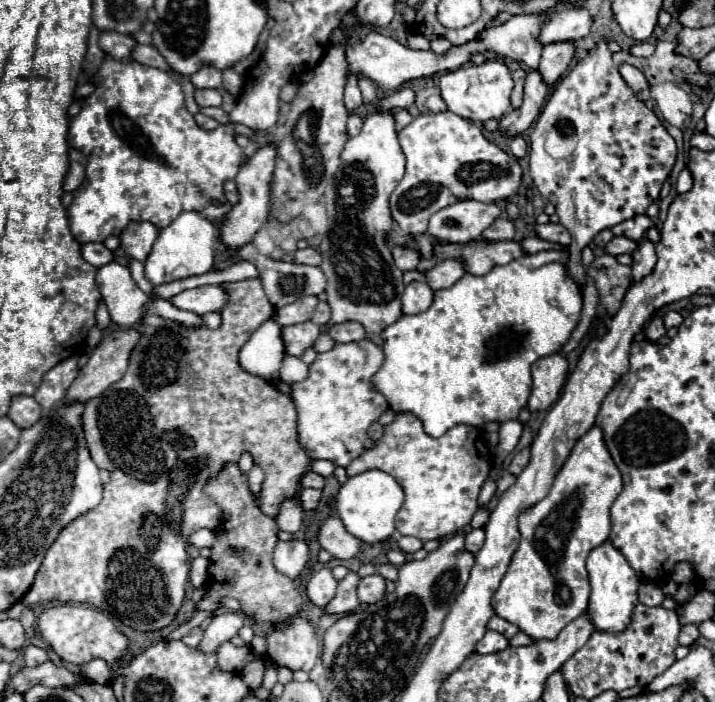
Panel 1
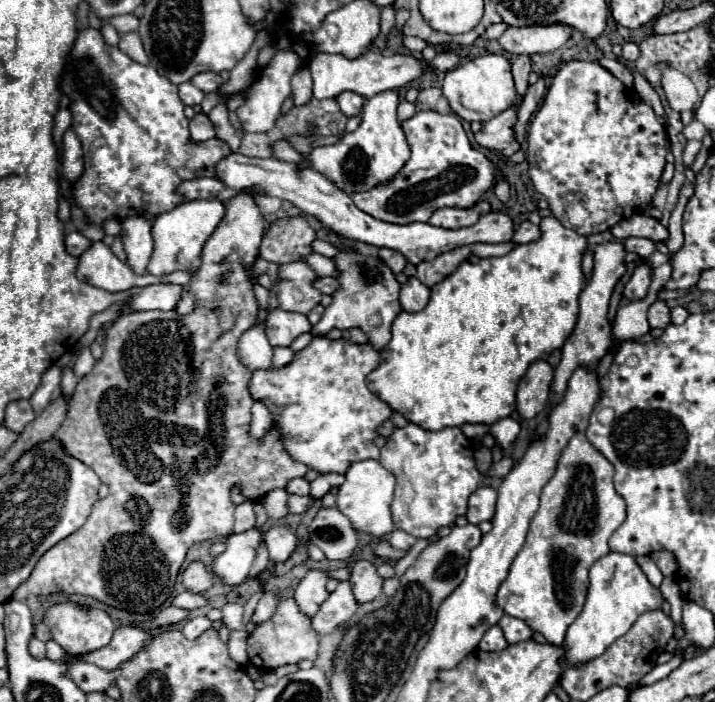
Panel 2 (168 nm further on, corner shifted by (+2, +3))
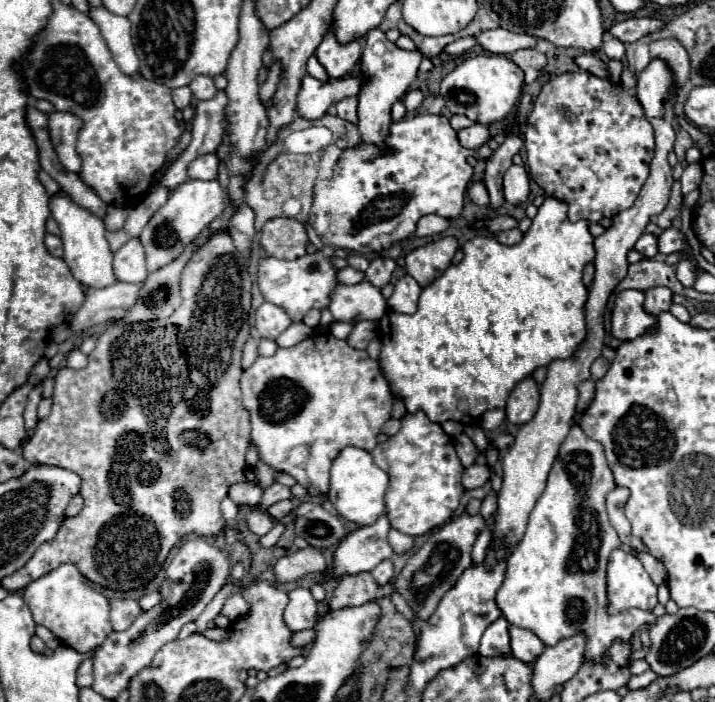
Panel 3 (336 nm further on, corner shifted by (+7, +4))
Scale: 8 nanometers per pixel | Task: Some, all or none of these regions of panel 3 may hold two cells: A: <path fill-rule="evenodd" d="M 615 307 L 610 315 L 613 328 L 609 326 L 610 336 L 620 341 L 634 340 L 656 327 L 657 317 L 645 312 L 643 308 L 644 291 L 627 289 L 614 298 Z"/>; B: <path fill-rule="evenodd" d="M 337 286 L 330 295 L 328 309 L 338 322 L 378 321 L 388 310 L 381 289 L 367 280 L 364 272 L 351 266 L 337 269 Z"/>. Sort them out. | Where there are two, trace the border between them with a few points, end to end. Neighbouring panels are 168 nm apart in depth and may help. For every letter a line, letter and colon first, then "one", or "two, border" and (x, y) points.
A: one
B: two, border (366, 277), (354, 284), (338, 283)

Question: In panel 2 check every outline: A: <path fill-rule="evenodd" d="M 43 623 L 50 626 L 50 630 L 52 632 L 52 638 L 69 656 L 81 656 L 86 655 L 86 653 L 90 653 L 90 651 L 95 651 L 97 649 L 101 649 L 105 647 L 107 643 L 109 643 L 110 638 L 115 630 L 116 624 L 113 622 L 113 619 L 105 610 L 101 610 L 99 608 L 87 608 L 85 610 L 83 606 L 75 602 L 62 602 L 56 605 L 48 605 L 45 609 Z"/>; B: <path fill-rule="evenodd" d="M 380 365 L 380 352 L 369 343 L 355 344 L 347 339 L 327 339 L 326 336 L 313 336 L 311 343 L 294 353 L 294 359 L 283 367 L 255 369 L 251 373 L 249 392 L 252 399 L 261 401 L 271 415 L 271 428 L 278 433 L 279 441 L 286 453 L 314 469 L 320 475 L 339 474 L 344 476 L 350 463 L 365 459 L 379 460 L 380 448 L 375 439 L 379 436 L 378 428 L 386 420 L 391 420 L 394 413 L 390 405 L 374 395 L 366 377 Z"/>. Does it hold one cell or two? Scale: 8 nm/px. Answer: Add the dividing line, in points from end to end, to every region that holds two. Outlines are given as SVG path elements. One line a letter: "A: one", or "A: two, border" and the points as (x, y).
A: one
B: one

